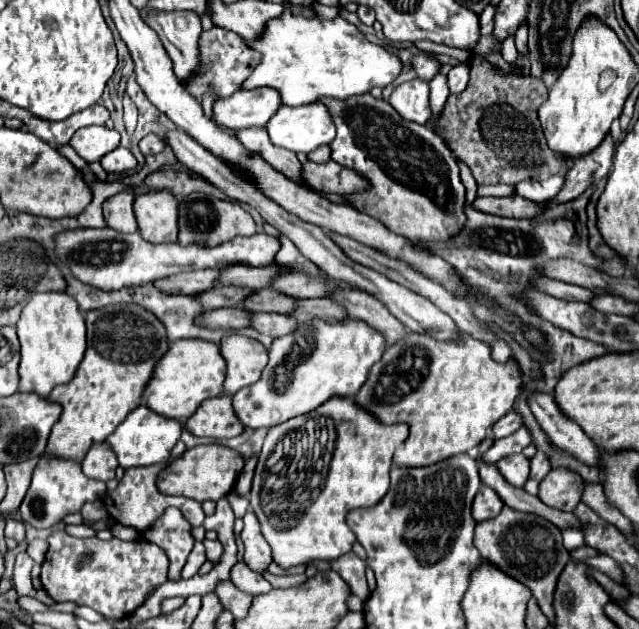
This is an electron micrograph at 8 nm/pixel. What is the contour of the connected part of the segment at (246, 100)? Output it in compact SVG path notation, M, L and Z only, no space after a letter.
M272 89L236 91L226 99L214 101L212 119L216 125L222 125L226 129L264 127L268 123L268 117L272 117L280 105L280 95Z

